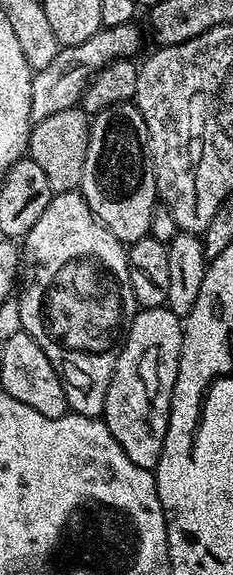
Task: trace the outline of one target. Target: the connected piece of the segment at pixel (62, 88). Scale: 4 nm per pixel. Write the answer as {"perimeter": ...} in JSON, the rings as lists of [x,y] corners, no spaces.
{"perimeter":[[[125,23],[115,27],[103,27],[102,30],[88,37],[75,47],[62,47],[52,59],[52,65],[34,71],[32,81],[31,120],[37,121],[44,117],[52,117],[52,113],[60,113],[60,109],[79,106],[86,85],[102,68],[114,59],[129,59],[137,56],[142,47],[142,35],[134,23]]]}

